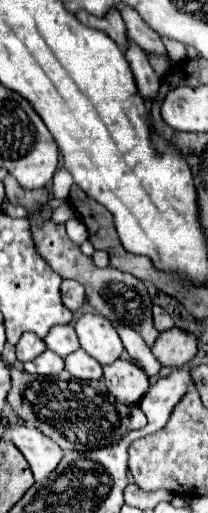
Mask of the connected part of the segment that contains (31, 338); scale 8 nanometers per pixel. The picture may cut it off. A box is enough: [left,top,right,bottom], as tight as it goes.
[17,334,47,362]

